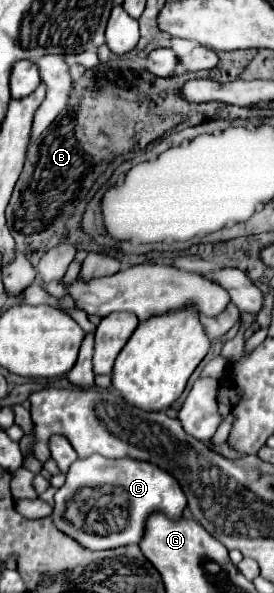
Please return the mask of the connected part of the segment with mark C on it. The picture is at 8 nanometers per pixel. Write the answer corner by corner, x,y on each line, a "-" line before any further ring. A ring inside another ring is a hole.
93,454
71,464
67,482
55,494
53,522
67,536
91,550
109,550
137,544
151,512
163,510
169,518
179,518
187,506
187,498
179,482
151,462
133,462
133,458
109,460

